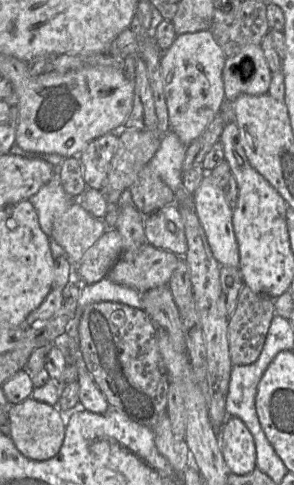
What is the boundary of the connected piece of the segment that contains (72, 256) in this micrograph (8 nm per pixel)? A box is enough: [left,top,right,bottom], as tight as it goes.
[52,203,111,269]

